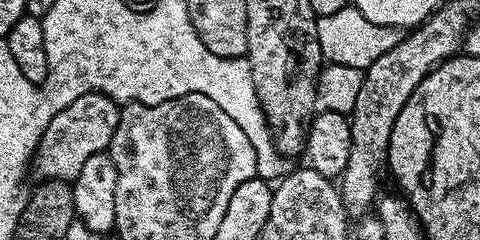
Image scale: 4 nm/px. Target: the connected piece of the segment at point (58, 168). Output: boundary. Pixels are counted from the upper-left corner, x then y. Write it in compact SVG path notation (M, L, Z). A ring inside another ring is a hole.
M97 91L78 97L78 101L70 101L70 105L66 105L66 109L62 109L62 113L50 121L36 147L34 171L40 174L39 178L75 181L78 173L82 173L82 165L86 165L90 157L111 148L114 129L118 129L120 109L121 104Z

